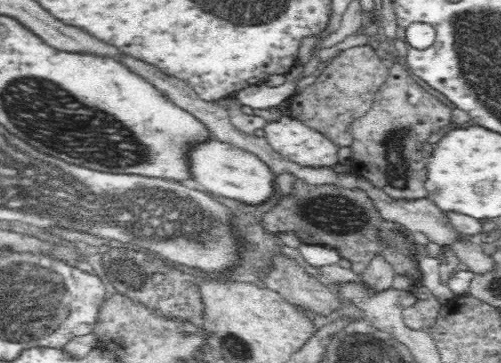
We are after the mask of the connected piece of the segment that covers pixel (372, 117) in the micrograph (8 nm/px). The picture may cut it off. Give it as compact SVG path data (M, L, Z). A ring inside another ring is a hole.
M405 74L388 75L377 91L371 107L350 126L353 149L350 172L361 176L373 188L382 190L398 201L412 201L428 196L425 188L427 166L423 162L423 144L433 132L449 126L451 110L435 96L425 92L413 78Z

